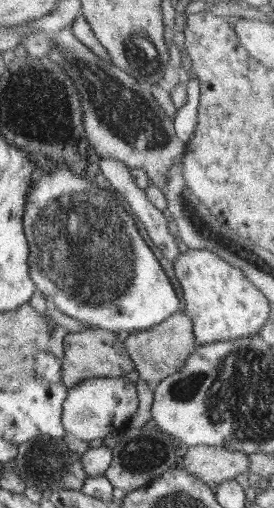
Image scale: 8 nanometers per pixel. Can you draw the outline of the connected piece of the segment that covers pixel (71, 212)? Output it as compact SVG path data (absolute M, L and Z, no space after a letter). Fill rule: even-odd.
M62 164L60 171L42 171L34 176L22 226L30 249L30 277L47 300L82 325L132 334L162 323L179 311L180 301L152 249L140 236L135 217L116 205L112 195L120 203L112 190L98 187Z

